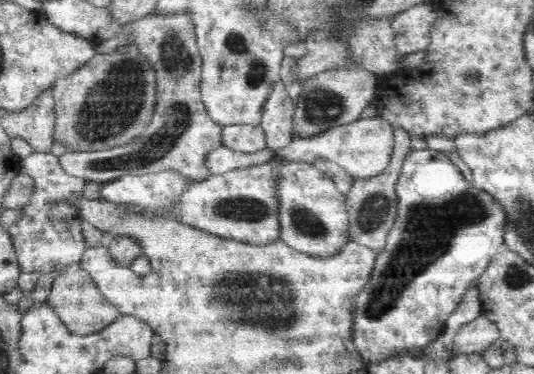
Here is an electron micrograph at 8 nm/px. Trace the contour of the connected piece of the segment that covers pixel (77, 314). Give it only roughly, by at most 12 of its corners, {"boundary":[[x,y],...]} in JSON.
{"boundary":[[78,266],[60,273],[46,303],[87,336],[122,315]]}

